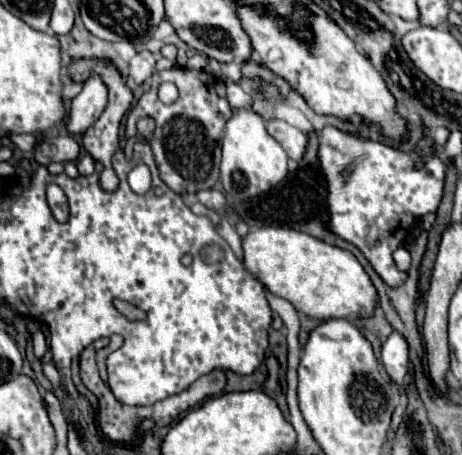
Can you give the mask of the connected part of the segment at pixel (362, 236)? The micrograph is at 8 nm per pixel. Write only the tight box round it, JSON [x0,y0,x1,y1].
[318,126,446,286]

